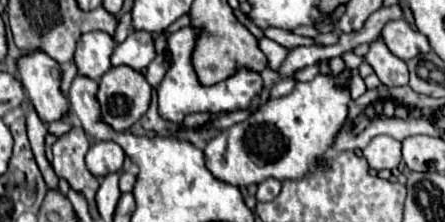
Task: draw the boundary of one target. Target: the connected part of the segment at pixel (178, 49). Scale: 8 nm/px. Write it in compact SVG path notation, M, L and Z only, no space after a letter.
M184 26L178 32L170 34L166 40L166 50L170 54L170 66L164 76L164 80L158 86L158 110L160 116L182 124L182 118L192 112L210 112L210 114L220 114L220 112L234 112L250 106L250 102L262 94L262 78L258 72L238 66L232 76L226 80L212 84L212 86L202 86L198 80L198 74L192 66L192 52L196 48L196 40L200 38L200 28L196 26Z

